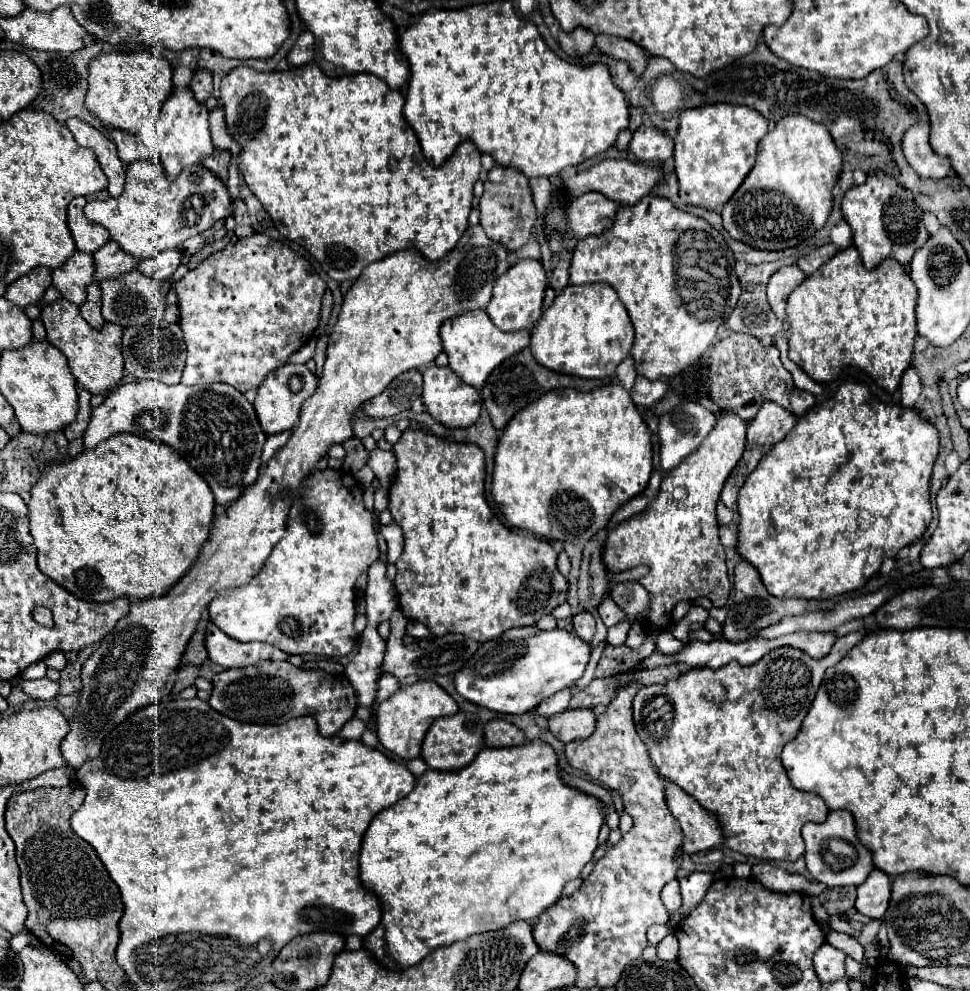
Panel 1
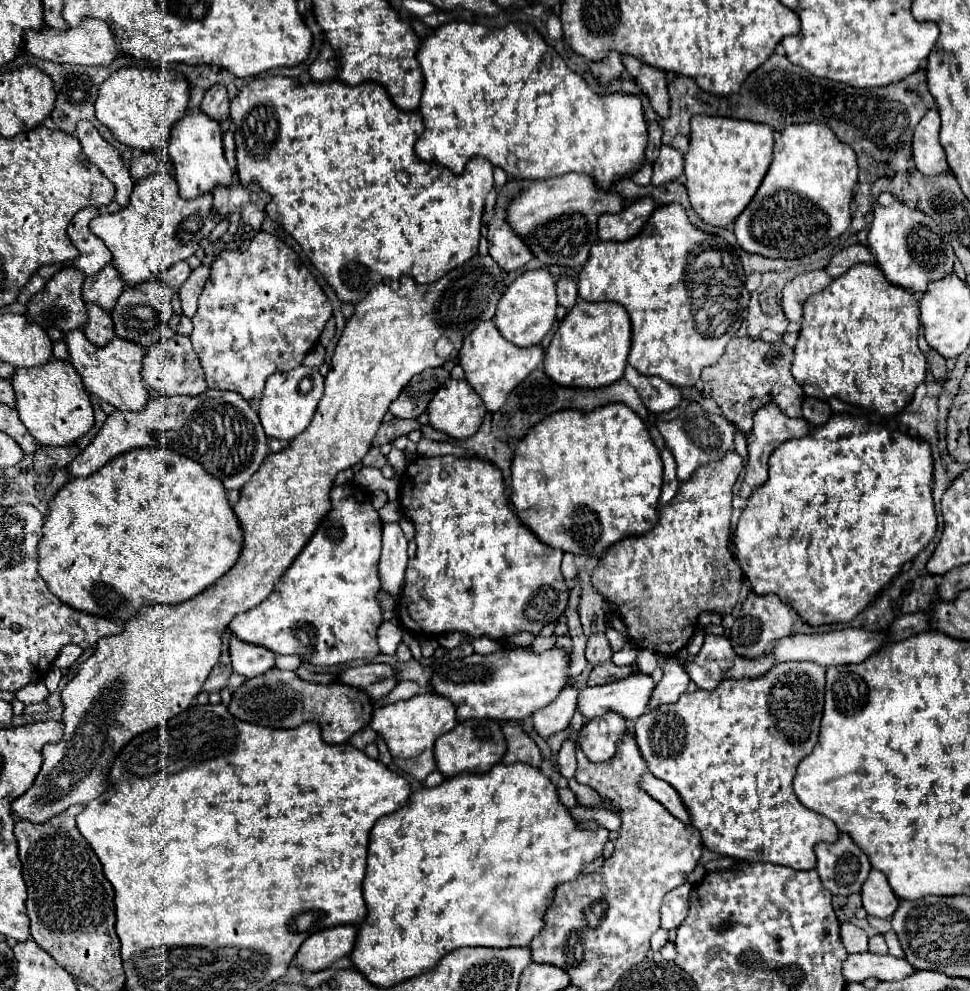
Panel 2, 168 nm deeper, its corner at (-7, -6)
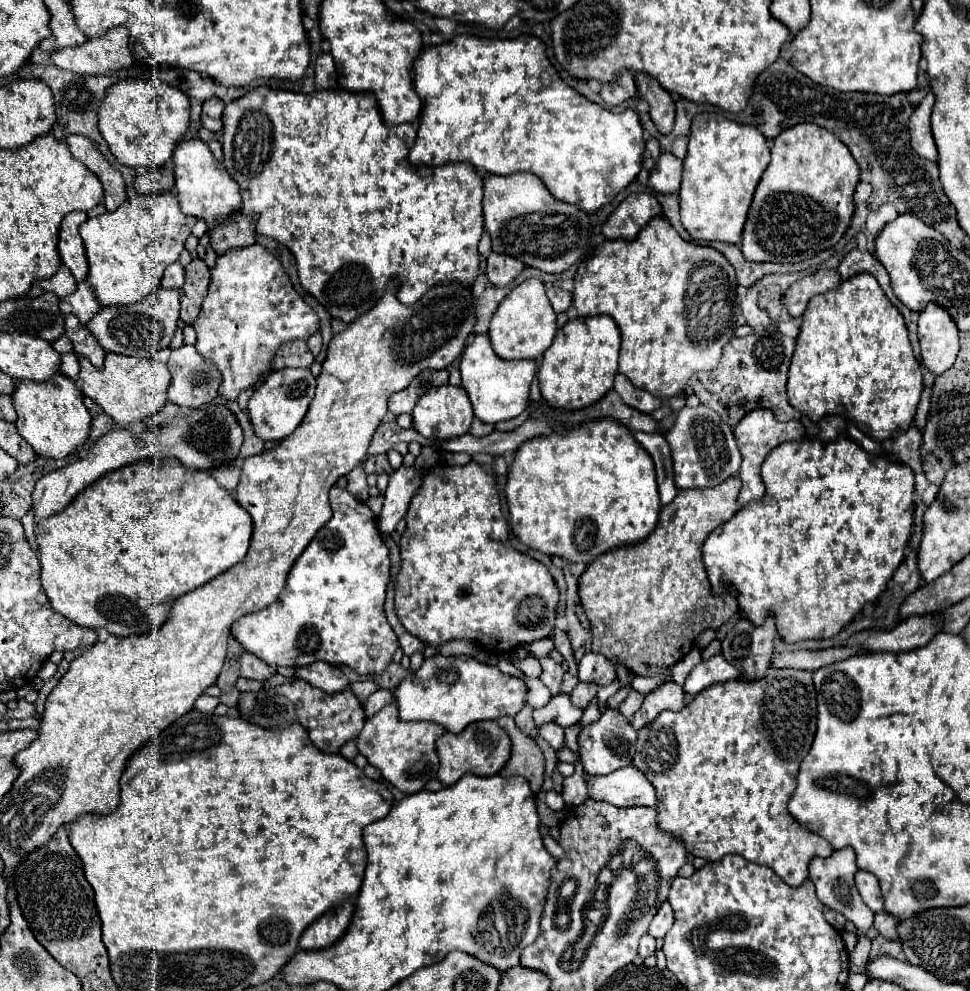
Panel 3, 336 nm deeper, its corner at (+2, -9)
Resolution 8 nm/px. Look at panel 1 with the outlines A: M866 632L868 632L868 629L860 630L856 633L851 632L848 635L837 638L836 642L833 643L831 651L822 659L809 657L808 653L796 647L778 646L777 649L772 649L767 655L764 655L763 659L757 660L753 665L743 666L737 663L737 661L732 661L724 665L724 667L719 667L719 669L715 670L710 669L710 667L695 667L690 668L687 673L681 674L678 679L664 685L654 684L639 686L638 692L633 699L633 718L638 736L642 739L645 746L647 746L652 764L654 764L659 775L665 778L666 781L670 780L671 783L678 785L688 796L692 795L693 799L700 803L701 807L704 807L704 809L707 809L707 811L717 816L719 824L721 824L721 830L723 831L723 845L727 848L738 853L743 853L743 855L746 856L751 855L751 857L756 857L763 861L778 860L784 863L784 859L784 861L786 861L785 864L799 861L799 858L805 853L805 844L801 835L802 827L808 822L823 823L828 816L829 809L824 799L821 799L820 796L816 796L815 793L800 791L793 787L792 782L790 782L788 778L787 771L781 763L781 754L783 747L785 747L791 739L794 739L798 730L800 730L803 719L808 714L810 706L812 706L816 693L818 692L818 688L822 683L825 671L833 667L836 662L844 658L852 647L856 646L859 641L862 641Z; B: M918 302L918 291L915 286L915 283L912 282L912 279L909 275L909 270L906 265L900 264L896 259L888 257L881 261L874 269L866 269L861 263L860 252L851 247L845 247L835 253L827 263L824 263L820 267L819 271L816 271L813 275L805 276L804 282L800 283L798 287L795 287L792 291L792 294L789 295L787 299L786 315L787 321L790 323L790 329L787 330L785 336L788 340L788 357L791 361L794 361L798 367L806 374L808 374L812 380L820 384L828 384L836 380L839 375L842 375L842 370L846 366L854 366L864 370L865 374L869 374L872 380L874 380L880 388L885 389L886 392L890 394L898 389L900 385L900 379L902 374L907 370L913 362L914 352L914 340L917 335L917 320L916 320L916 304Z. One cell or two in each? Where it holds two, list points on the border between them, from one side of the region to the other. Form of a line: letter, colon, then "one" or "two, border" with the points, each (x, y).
A: one
B: one

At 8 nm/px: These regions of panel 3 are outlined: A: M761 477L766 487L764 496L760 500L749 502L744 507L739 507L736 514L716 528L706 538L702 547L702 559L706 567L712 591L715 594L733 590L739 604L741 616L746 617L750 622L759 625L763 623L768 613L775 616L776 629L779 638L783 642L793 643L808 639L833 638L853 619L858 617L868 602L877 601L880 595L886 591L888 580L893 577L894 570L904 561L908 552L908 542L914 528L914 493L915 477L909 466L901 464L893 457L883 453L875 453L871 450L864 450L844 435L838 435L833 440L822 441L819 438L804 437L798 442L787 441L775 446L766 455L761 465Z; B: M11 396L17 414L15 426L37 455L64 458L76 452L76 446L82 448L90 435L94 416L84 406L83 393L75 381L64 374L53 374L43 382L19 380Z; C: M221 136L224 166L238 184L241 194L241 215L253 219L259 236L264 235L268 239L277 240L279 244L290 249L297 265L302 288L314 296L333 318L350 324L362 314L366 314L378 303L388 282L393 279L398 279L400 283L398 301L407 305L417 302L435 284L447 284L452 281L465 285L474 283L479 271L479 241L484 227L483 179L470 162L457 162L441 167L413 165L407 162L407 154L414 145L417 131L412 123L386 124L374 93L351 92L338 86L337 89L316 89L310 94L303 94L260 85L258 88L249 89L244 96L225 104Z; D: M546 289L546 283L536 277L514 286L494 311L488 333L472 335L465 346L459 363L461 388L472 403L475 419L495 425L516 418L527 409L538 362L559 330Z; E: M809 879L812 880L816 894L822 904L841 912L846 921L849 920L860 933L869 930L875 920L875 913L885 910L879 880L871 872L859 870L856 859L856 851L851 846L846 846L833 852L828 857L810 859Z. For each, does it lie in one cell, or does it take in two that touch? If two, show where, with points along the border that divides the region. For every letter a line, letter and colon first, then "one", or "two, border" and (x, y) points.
A: one
B: one
C: one
D: two, border (487, 334), (491, 347), (501, 357), (505, 359), (529, 358), (537, 362)
E: two, border (859, 870), (854, 875), (854, 885), (862, 901), (875, 912)

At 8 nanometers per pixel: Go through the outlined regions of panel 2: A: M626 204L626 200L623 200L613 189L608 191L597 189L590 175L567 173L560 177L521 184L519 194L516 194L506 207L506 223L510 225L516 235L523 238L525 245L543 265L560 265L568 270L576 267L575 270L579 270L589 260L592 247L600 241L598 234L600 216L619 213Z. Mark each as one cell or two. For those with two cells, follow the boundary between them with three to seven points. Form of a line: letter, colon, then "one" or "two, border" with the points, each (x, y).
A: one

